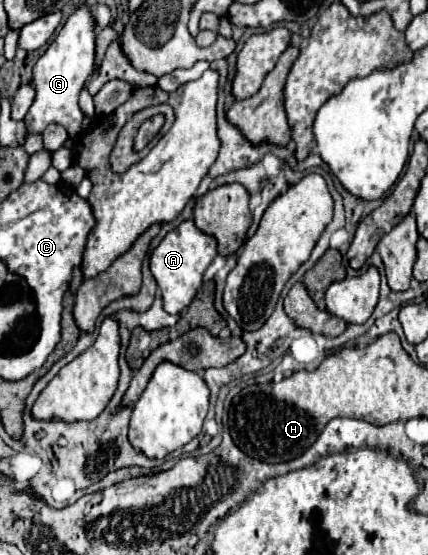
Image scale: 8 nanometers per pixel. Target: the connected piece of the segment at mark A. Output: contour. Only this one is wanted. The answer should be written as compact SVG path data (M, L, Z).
M191 219L183 221L177 229L169 231L163 237L163 241L153 249L149 257L149 265L161 289L161 297L167 313L181 313L183 309L189 307L197 289L203 283L203 271L209 267L215 255L217 255L217 241L207 233L203 233L201 229L197 229L197 225Z

